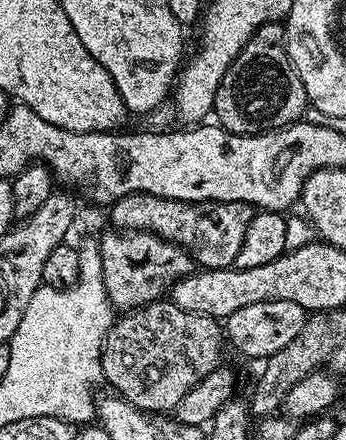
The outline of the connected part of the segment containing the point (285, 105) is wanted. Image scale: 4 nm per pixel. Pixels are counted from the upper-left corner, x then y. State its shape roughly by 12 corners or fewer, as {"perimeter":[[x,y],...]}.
{"perimeter":[[283,23],[246,42],[216,91],[239,136],[297,123],[309,107]]}

